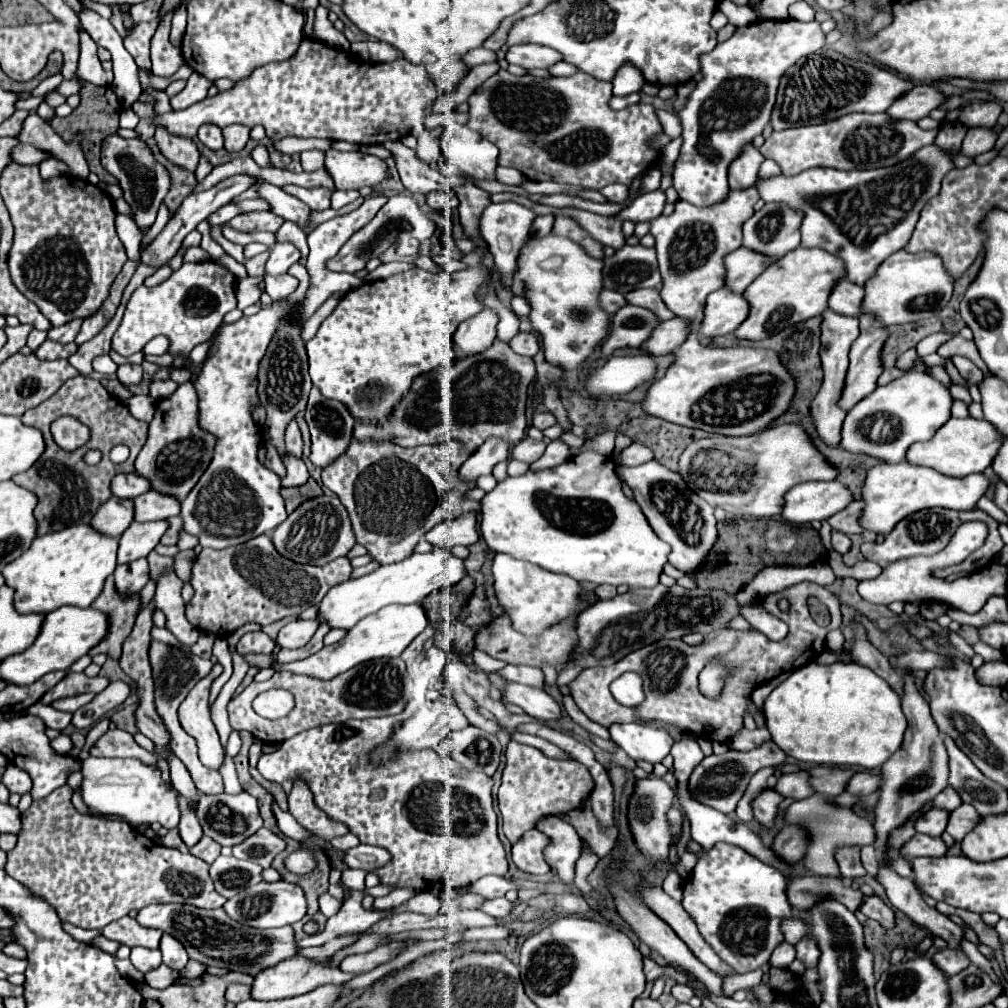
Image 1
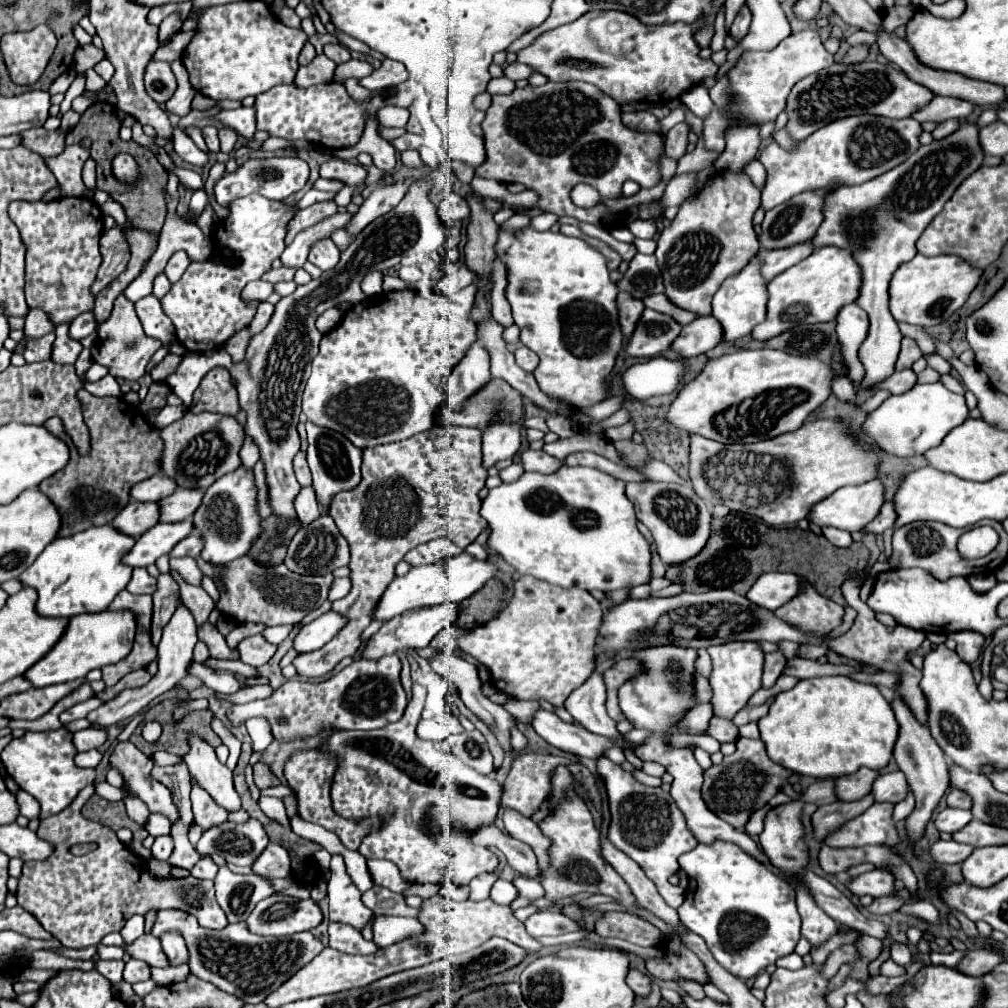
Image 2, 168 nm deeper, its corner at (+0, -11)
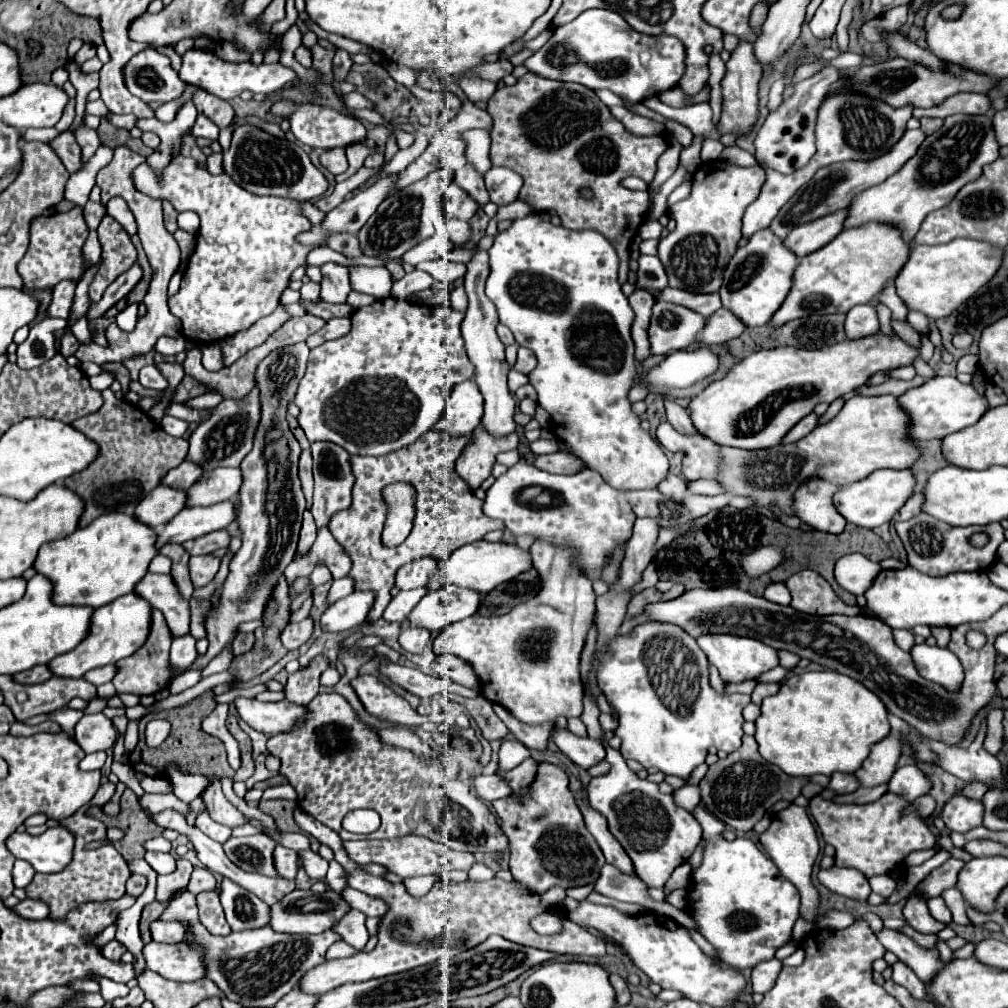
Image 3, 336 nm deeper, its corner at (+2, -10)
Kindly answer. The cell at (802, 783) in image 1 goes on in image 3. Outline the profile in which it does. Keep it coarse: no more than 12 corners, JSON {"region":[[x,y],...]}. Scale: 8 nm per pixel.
{"region":[[831,775],[827,785],[837,795],[853,793],[859,783],[855,775]]}

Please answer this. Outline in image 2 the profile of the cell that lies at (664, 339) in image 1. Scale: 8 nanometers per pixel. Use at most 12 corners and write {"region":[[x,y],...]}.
{"region":[[701,316],[681,330],[671,352],[691,358],[723,342],[717,318]]}

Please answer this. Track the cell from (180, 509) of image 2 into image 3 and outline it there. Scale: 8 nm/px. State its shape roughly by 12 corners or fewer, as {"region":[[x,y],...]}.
{"region":[[213,469],[187,489],[185,507],[231,499],[241,469]]}

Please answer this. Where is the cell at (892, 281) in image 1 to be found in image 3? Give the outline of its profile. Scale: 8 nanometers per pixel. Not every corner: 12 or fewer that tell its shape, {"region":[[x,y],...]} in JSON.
{"region":[[983,241],[915,245],[895,277],[931,321],[975,295],[1003,257]]}

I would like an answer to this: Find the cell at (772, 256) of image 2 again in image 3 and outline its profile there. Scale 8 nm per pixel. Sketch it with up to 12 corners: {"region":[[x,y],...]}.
{"region":[[845,209],[799,225],[783,245],[795,257],[825,247],[843,231]]}

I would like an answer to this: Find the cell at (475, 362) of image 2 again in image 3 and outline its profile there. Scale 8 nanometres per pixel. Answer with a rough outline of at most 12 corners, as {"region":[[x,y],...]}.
{"region":[[475,381],[455,385],[435,429],[449,437],[475,431],[483,395]]}

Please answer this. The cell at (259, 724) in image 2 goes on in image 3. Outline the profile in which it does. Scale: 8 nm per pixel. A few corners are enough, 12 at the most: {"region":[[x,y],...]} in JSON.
{"region":[[235,697],[245,723],[261,733],[289,731],[305,707]]}

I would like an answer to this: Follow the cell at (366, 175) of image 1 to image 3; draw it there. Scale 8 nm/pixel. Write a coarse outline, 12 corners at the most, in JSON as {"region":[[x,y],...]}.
{"region":[[327,149],[321,165],[333,175],[347,171],[345,149]]}

